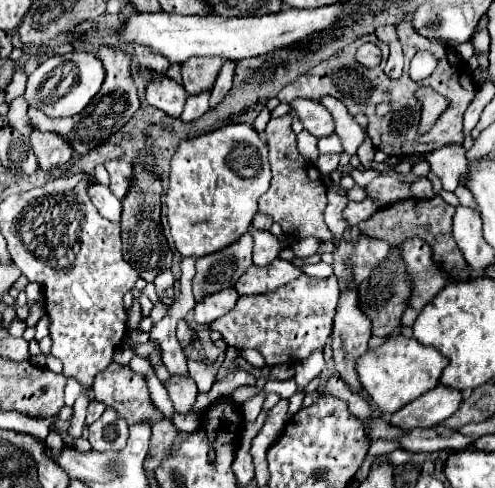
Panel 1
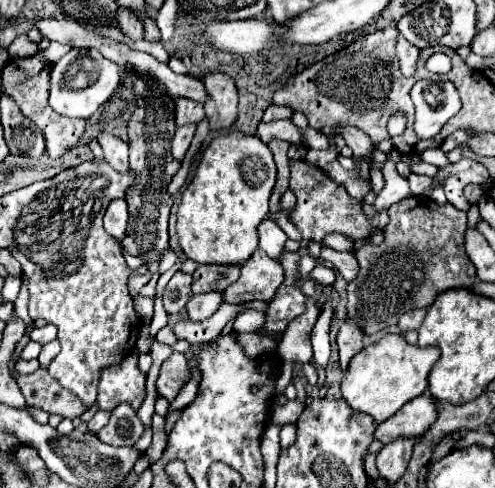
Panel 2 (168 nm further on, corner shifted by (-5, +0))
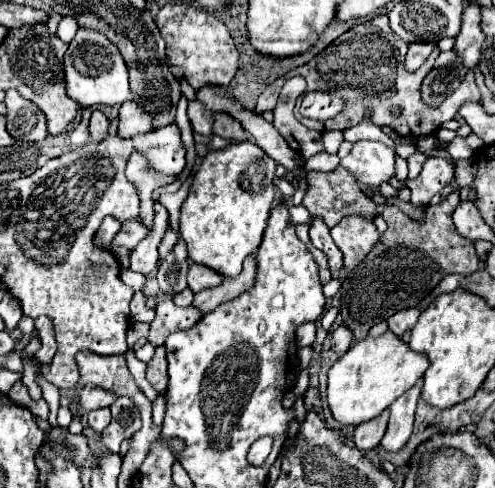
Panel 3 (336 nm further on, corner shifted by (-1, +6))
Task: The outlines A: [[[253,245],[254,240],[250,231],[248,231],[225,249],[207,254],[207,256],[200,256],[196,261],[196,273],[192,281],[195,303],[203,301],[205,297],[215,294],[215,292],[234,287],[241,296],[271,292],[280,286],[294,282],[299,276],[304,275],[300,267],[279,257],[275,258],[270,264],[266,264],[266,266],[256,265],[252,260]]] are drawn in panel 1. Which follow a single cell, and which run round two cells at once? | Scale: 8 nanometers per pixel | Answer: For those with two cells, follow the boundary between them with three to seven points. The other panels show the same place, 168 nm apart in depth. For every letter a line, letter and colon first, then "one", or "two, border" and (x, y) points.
A: two, border (253, 262), (238, 278), (234, 284), (235, 286)

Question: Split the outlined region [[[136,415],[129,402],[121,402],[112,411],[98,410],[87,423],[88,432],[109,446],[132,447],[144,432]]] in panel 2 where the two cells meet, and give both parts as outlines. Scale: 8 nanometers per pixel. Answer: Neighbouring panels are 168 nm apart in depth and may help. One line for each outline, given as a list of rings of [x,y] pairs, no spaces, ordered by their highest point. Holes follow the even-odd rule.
[[[121,402],[111,411],[108,425],[95,434],[104,444],[113,447],[132,447],[142,436],[143,424],[129,402]]]
[[[98,410],[87,423],[88,432],[98,434],[104,426],[108,425],[109,418],[111,418],[111,411]]]

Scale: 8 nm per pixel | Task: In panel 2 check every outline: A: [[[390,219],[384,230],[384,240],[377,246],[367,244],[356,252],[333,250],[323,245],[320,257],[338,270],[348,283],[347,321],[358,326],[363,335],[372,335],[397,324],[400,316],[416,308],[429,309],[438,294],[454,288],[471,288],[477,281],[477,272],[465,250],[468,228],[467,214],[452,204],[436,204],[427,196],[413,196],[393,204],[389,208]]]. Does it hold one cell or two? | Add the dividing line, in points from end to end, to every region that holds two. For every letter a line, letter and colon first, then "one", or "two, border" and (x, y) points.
A: two, border (354, 252), (354, 257), (358, 263), (358, 270), (357, 274), (347, 282)

